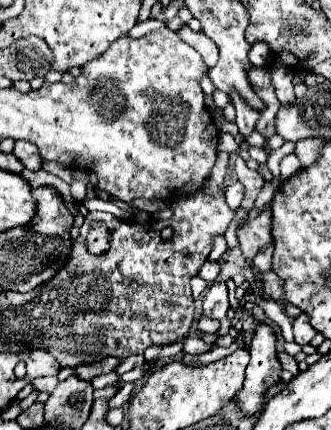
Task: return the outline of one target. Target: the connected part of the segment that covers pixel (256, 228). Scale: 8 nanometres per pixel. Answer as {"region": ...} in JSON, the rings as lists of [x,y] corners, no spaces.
{"region":[[[263,211],[263,213],[259,213],[257,219],[247,221],[243,229],[237,229],[239,245],[241,245],[241,251],[247,261],[251,261],[263,247],[273,243],[269,225],[271,225],[271,213]]]}

